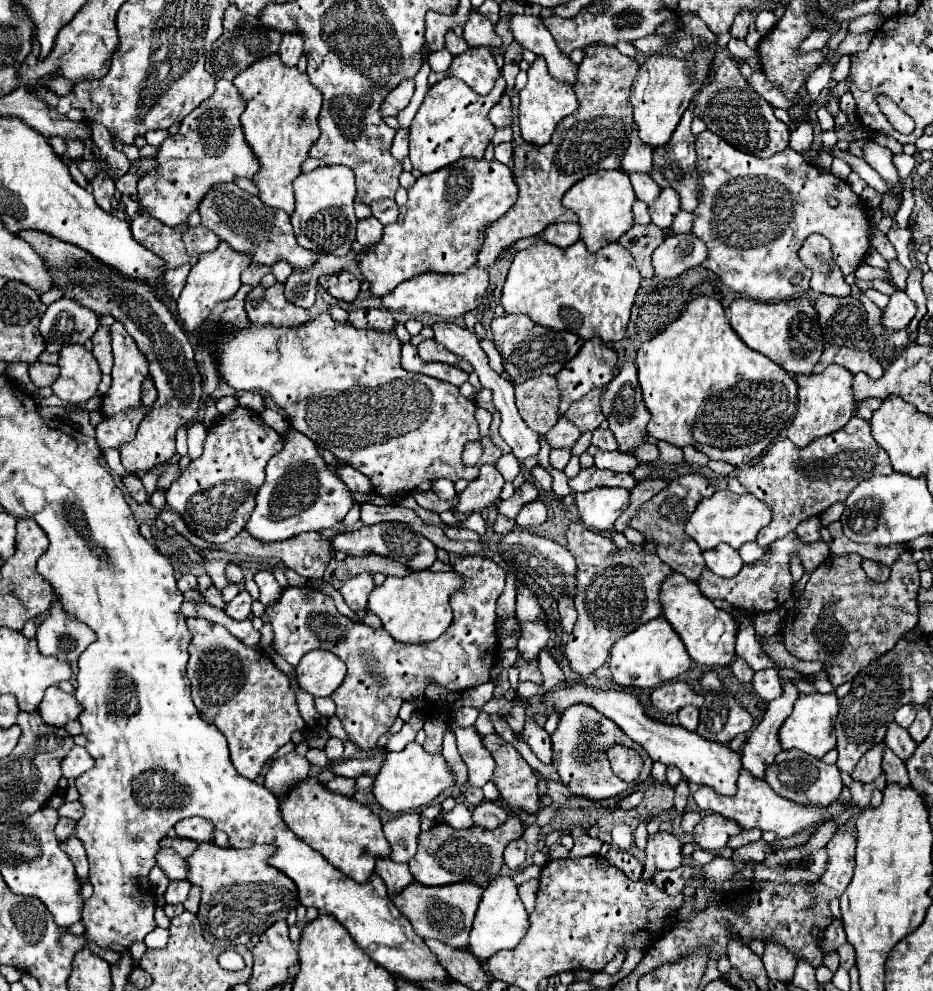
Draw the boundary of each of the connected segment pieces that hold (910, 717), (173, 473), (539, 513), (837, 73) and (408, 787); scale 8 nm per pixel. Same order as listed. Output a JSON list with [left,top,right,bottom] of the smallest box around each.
[[895,704,917,728],[157,464,181,492],[515,500,547,530],[831,55,850,82],[373,742,453,812]]

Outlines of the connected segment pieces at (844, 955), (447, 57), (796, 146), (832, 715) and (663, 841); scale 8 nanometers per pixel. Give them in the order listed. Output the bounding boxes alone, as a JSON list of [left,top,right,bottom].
[[837,942,855,970],[429,48,453,72],[789,109,813,152],[779,694,839,758],[641,830,681,880]]

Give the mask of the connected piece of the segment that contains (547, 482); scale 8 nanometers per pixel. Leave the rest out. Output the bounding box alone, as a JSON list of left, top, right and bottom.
[531,466,551,492]

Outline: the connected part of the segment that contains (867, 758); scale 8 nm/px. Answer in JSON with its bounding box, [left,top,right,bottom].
[851,744,885,784]

